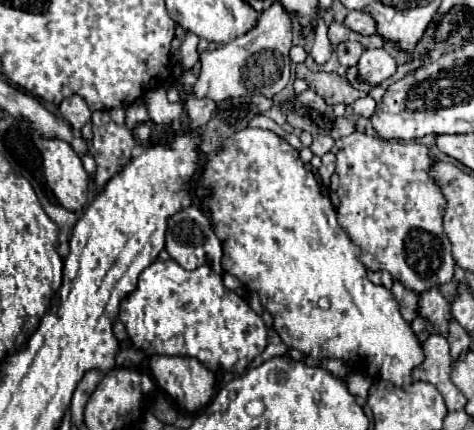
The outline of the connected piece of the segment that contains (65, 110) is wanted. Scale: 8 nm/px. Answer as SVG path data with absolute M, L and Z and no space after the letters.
M71 96L71 98L65 98L59 106L63 118L75 128L75 130L81 130L89 120L91 120L91 110L87 108L85 100L81 96Z

